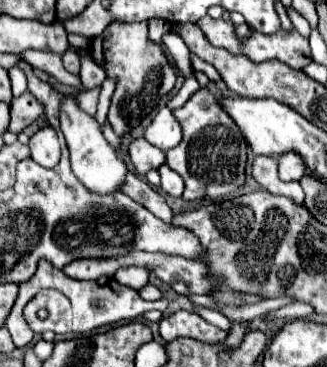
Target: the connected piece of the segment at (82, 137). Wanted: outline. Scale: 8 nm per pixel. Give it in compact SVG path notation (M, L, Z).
M66 95L60 101L60 129L62 129L66 143L68 143L68 149L70 149L72 171L82 181L82 185L94 193L100 193L100 195L106 195L106 193L120 189L120 185L124 183L124 177L128 173L126 163L122 159L118 159L116 151L102 137L100 123L92 115L84 113L78 107L74 95Z

